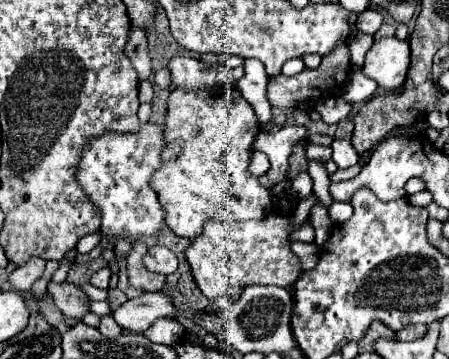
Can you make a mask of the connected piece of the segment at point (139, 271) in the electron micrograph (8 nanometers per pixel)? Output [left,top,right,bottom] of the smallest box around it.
[128,241,166,291]

